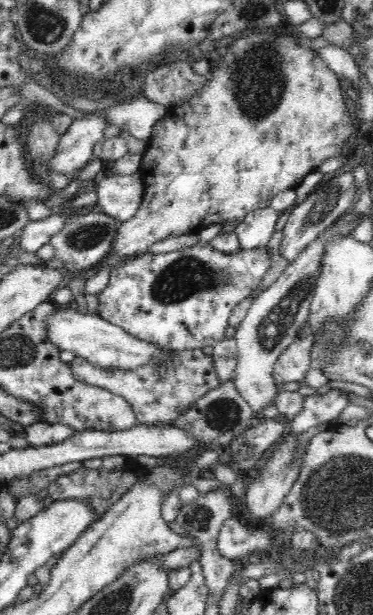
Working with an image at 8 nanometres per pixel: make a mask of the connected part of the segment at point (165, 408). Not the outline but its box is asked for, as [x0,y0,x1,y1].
[71,349,218,425]

